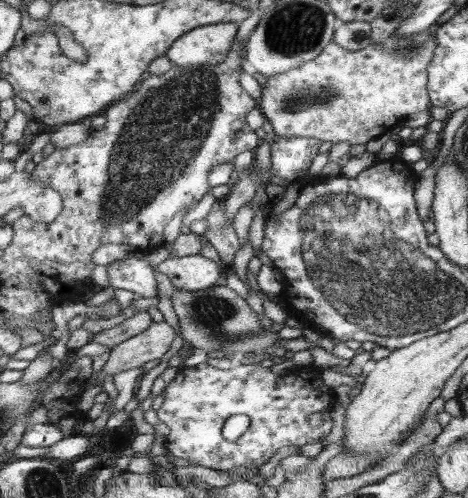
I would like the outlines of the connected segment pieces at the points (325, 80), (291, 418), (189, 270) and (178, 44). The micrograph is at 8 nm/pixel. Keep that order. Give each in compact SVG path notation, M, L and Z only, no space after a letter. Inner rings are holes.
M422 30L409 38L401 38L395 33L389 38L378 42L377 44L371 43L369 46L362 48L361 50L348 50L342 48L338 44L328 44L328 47L324 48L321 55L316 56L314 60L308 60L302 67L296 68L288 73L284 72L283 75L274 75L268 77L266 87L264 87L262 96L260 96L260 108L262 115L265 115L266 125L274 130L276 138L306 138L312 140L330 141L332 144L346 142L348 144L366 144L375 137L384 135L389 131L388 126L398 125L400 120L404 120L406 116L410 114L416 114L416 112L424 112L424 110L430 110L431 99L430 89L428 87L430 81L428 80L427 69L431 65L431 61L435 59L435 51L437 48L437 39L435 34L432 34L430 30Z
M235 362L230 369L218 369L208 363L196 366L181 366L176 377L164 388L164 400L157 410L157 416L170 427L170 434L165 447L170 454L187 460L190 465L205 466L212 470L230 472L236 468L242 469L239 481L247 481L252 474L258 474L262 465L266 464L280 450L282 446L304 446L315 442L322 442L330 434L334 425L330 417L332 390L321 377L318 367L298 367L297 372L276 374L270 368L254 364ZM246 414L250 418L250 430L240 436L238 442L230 442L221 438L222 428L230 416ZM312 414L322 414L322 424L310 425Z
M198 254L168 258L154 266L154 270L170 278L175 290L202 290L222 283L225 270L212 260Z
M220 23L194 28L172 44L166 53L175 67L186 68L222 64L231 53L236 23Z

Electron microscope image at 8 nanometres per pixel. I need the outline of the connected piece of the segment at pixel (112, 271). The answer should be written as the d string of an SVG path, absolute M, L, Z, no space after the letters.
M136 257L120 258L108 265L110 286L129 290L138 297L158 298L157 281L148 262Z

